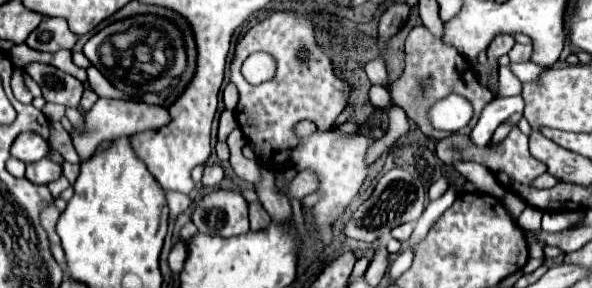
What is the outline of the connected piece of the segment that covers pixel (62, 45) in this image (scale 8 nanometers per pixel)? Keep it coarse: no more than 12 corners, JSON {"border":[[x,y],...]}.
{"border":[[44,18],[26,44],[40,52],[72,50],[78,36],[64,18]]}

